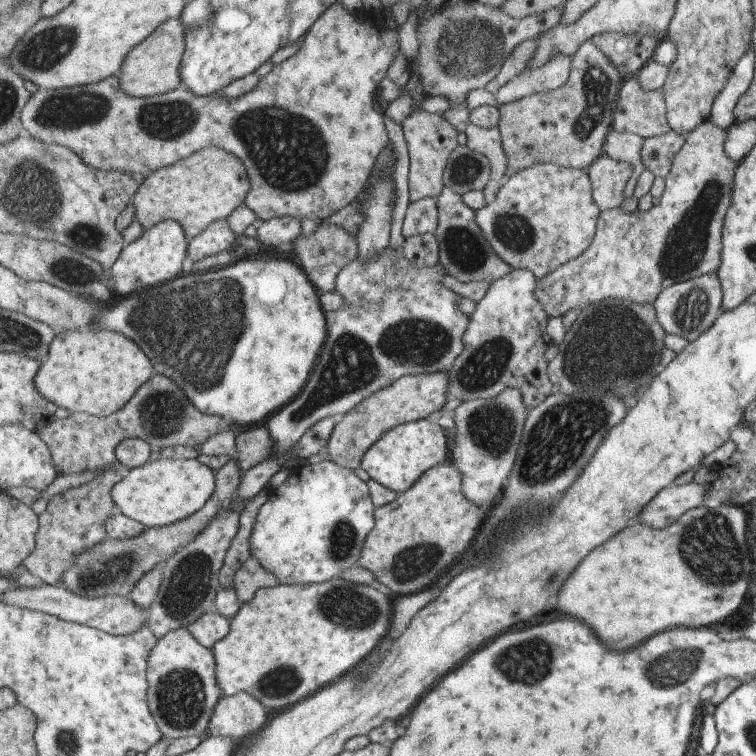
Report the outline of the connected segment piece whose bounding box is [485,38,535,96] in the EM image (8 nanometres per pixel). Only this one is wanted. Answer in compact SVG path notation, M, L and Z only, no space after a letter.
M533 38L527 40L527 42L523 42L523 44L519 44L519 48L515 48L515 52L503 62L501 72L495 76L495 80L491 80L491 82L487 84L485 90L487 90L491 96L495 96L499 88L503 88L507 82L511 82L515 76L519 76L519 74L527 68L527 64L529 64L533 52L535 52L535 42L533 42Z

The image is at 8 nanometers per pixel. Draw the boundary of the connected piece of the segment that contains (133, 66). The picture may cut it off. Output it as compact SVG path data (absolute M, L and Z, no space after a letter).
M181 18L167 20L153 32L153 36L149 36L143 44L139 44L123 62L121 74L117 76L121 80L123 92L127 92L133 98L149 98L175 92L183 82L181 64L185 52L187 52L187 28L183 20Z

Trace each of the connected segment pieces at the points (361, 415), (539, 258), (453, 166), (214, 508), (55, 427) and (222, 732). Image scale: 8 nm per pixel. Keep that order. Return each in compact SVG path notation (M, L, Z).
M447 372L439 374L417 374L417 376L407 376L397 382L393 382L389 388L383 388L381 392L369 396L363 400L355 410L351 410L347 416L339 418L335 432L329 440L327 454L331 462L343 466L343 468L359 468L361 462L365 460L367 452L391 430L427 420L433 412L441 410L445 400L449 400L449 376Z
M533 164L527 170L517 172L515 176L503 182L493 202L489 202L487 206L475 212L475 222L479 224L479 230L487 240L489 248L503 262L507 262L511 270L531 272L535 280L543 280L545 276L551 276L551 272L561 268L565 262L583 254L595 236L597 218L599 218L599 208L593 200L587 172L563 168L559 164Z
M459 146L449 158L445 184L447 188L453 188L459 196L467 192L481 192L489 182L489 174L491 166L483 154L471 150L469 146Z
M231 458L229 464L225 464L221 470L217 470L215 496L211 496L211 500L207 502L207 506L201 512L195 512L195 516L189 516L187 520L173 524L173 526L147 528L147 532L143 532L141 536L131 538L131 540L107 538L105 542L101 542L95 548L77 556L75 564L63 574L61 586L79 594L79 596L85 596L85 598L103 598L103 596L129 598L149 572L155 572L155 568L159 568L161 564L167 564L167 560L177 550L181 550L183 546L187 546L187 544L195 542L199 536L203 536L203 532L207 532L207 528L223 512L229 510L229 506L233 504L233 500L239 494L241 482L243 482L243 470L241 470L239 462Z
M153 376L137 396L115 416L99 418L93 414L75 412L65 420L55 420L51 426L39 430L41 438L51 448L53 464L61 474L77 474L77 472L97 472L95 476L107 474L105 470L119 462L117 448L127 438L143 438L153 444L153 448L201 448L207 440L221 432L221 416L209 416L195 408L189 396L179 388L179 384L165 376Z
M239 692L235 696L223 696L211 718L209 736L229 736L241 742L249 740L249 734L257 734L269 722L269 710L257 702L251 694Z

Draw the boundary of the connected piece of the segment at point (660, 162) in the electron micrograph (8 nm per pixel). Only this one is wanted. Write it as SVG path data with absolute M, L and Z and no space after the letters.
M667 132L663 136L657 138L647 138L643 142L643 150L641 150L641 160L645 170L651 170L655 174L655 178L667 178L673 158L675 154L681 150L685 142L685 136L675 134L675 132Z

